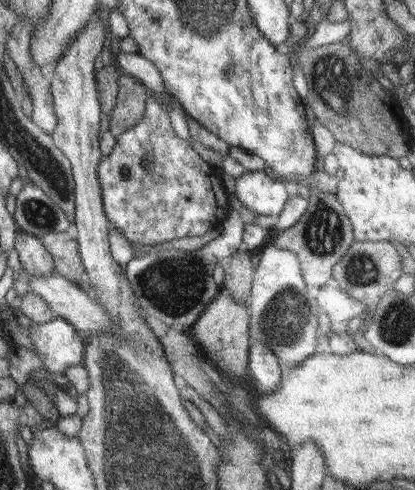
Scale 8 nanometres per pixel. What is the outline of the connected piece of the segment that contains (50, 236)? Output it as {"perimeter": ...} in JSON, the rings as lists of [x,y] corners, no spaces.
{"perimeter":[[[66,232],[48,233],[39,238],[53,255],[56,273],[80,284],[86,276],[86,268],[79,255],[79,243],[68,237]]]}

